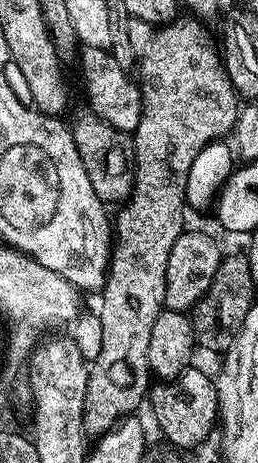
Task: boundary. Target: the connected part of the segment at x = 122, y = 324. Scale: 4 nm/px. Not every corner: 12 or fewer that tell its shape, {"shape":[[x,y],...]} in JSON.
{"shape":[[199,19],[138,56],[85,430],[150,389],[150,334],[198,152],[242,100]]}

